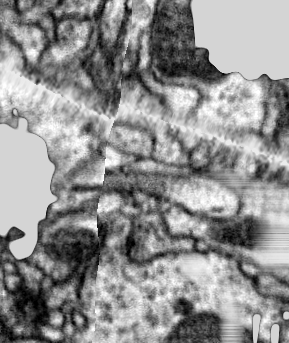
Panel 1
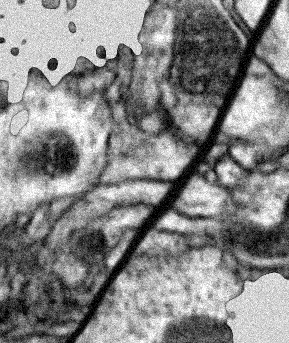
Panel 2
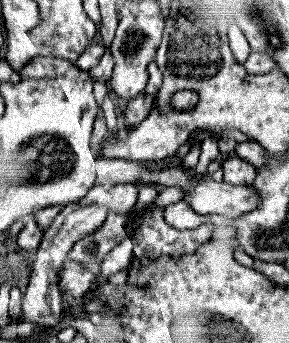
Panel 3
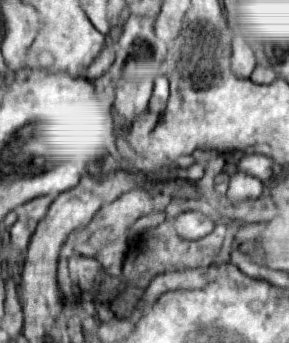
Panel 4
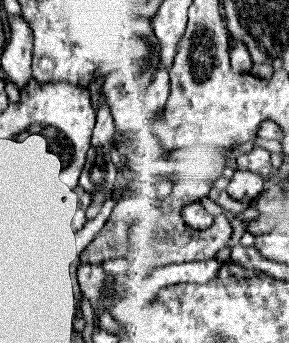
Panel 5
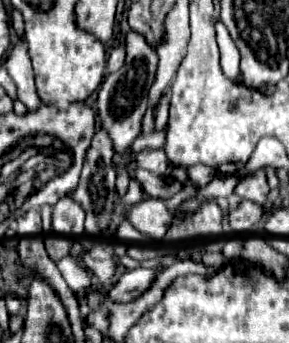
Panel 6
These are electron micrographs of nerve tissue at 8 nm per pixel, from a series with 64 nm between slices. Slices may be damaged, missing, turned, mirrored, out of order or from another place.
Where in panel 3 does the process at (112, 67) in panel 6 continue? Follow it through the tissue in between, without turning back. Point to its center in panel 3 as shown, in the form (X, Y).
(91, 57)

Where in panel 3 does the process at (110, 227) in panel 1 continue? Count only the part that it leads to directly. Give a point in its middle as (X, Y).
(118, 260)

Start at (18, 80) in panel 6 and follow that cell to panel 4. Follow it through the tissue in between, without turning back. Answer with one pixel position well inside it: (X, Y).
(22, 22)

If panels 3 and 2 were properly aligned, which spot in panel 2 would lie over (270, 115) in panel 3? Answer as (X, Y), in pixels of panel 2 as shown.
(264, 119)

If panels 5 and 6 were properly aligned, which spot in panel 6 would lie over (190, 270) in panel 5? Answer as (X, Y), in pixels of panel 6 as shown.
(190, 256)

